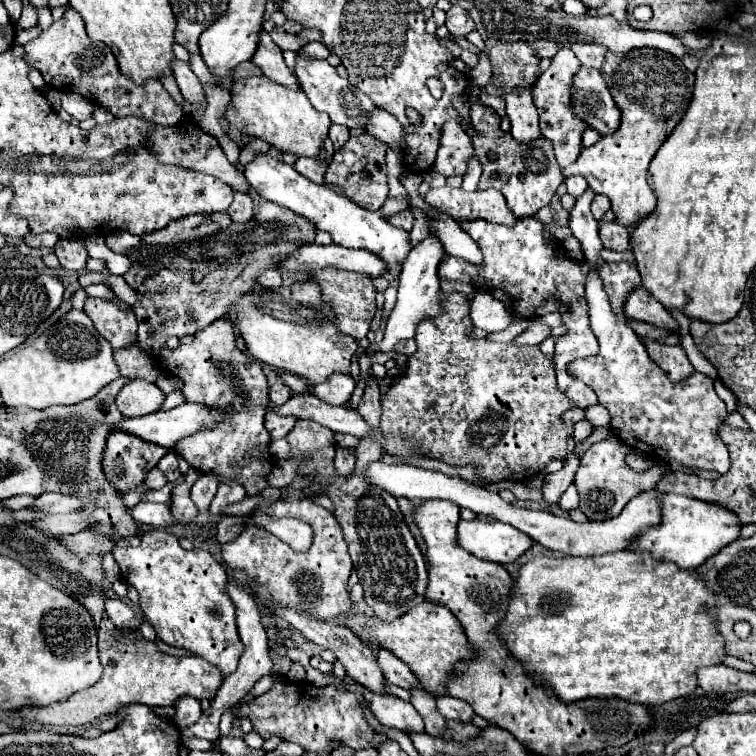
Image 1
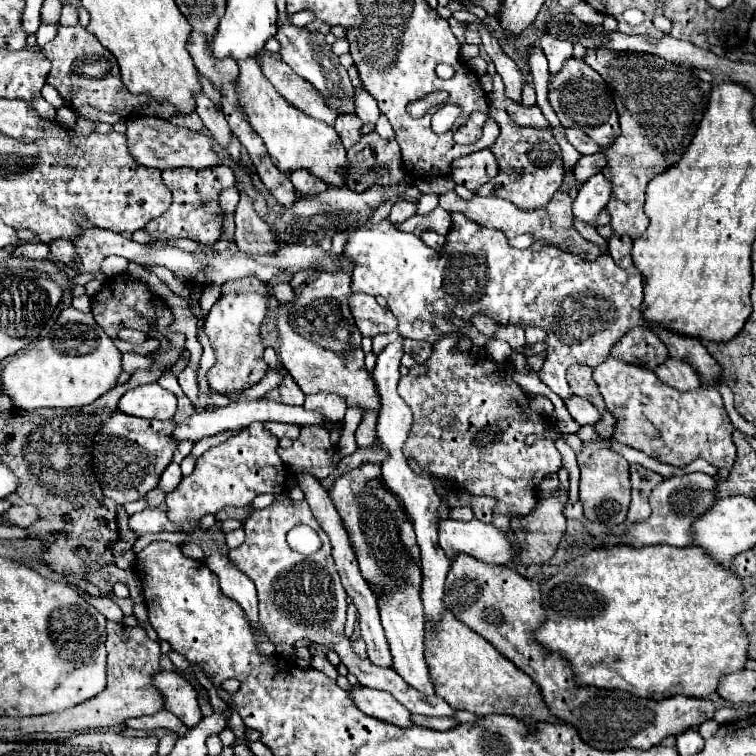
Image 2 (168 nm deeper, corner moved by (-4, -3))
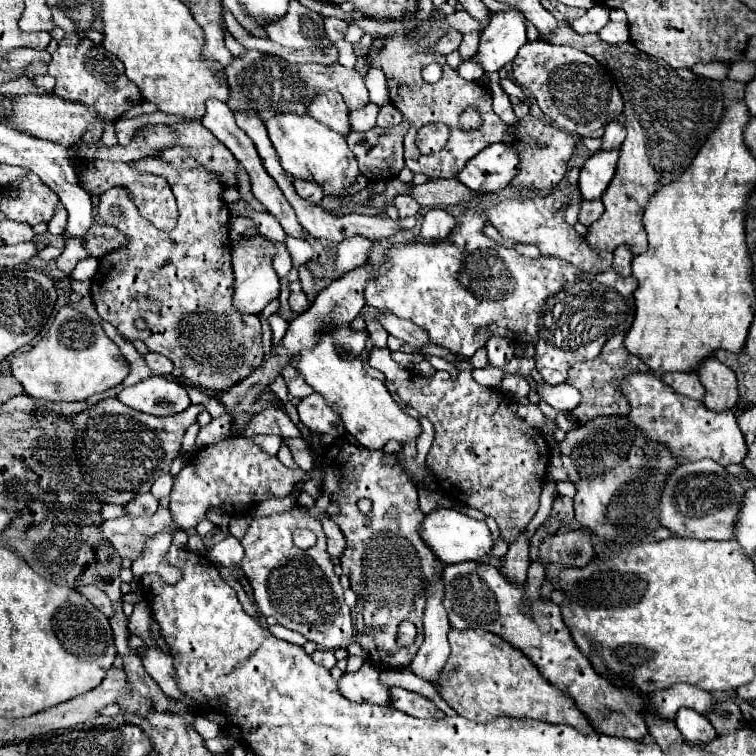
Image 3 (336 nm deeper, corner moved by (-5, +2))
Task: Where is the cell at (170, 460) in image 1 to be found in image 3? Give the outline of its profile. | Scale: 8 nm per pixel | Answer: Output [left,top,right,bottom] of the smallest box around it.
[151,474,175,500]

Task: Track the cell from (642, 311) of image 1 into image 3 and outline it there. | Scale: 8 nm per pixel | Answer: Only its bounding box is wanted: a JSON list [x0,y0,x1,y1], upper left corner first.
[695,356,737,410]

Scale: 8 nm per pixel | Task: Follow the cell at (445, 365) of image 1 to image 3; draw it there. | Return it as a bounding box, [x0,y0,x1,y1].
[369,348,549,542]

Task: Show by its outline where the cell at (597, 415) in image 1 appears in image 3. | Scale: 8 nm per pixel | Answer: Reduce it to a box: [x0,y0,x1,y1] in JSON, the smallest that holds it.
[537,384,581,412]

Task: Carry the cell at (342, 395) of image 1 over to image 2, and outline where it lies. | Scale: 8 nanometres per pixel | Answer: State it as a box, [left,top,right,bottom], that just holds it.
[304,393,346,423]

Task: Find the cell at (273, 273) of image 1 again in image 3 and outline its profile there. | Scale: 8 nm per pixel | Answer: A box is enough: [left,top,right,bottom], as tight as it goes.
[289,292,309,312]

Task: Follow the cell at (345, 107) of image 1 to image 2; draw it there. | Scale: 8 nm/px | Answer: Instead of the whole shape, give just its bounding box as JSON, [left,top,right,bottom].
[274,9,354,113]

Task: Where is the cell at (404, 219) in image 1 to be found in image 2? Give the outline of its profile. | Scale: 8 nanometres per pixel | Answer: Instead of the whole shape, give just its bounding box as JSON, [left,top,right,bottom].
[390,201,416,223]

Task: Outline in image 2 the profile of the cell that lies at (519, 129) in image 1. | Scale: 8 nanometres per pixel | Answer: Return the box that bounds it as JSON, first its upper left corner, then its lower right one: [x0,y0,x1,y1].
[480,25,524,103]

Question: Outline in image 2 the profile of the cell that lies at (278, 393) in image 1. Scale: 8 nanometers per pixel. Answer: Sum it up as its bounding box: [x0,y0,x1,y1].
[280,373,304,405]

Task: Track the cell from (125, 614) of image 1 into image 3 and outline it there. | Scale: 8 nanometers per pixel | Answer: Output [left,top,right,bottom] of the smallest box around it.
[77,586,113,618]

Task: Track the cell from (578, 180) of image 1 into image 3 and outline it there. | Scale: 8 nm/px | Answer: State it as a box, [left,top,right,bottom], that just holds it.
[599,116,625,152]

